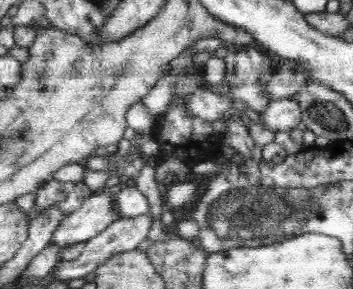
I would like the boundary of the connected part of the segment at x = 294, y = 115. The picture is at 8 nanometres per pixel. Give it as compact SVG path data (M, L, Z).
M294 97L272 100L260 113L264 128L272 134L275 131L287 131L297 127L300 121L300 104Z

